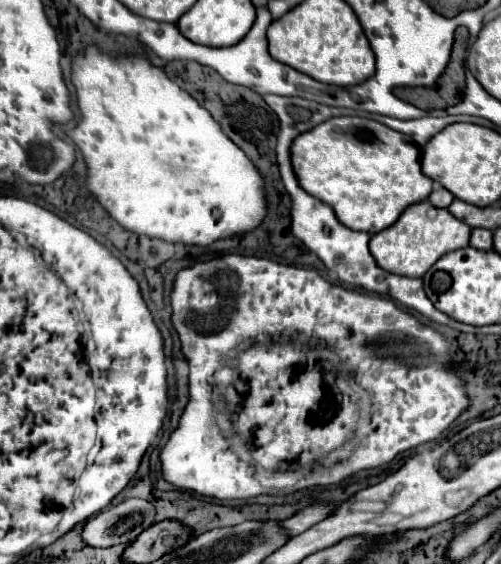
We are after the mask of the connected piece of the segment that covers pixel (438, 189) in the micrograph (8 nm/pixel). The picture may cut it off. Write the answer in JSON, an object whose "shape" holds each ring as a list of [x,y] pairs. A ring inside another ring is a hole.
{"shape":[[[435,186],[435,190],[431,192],[429,196],[429,202],[435,206],[435,208],[449,208],[449,204],[453,202],[453,194],[449,190],[445,190],[443,186]]]}

